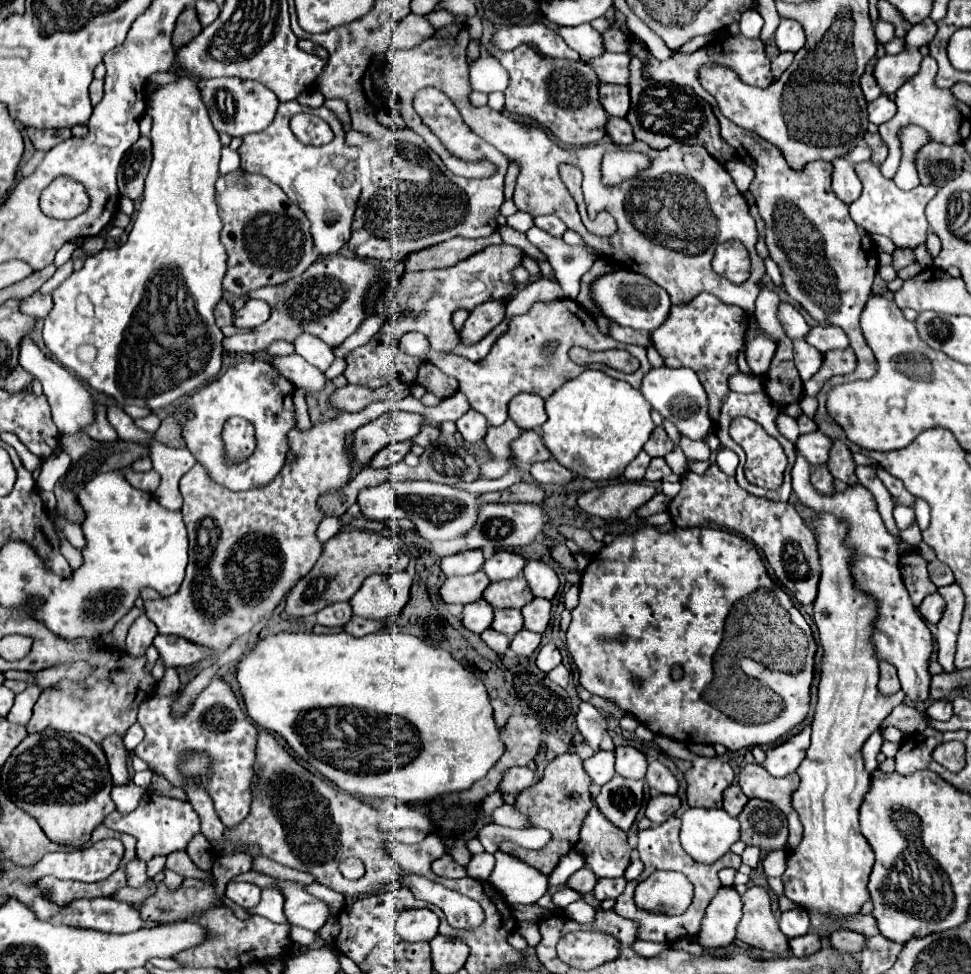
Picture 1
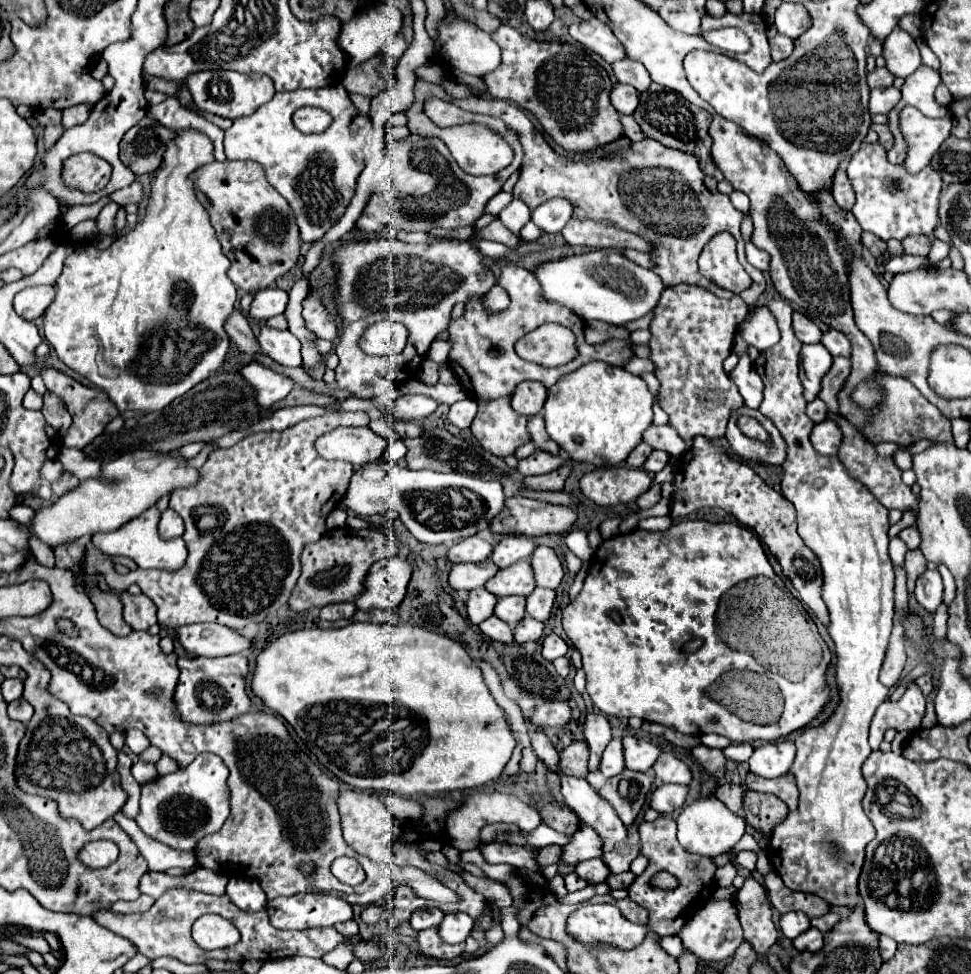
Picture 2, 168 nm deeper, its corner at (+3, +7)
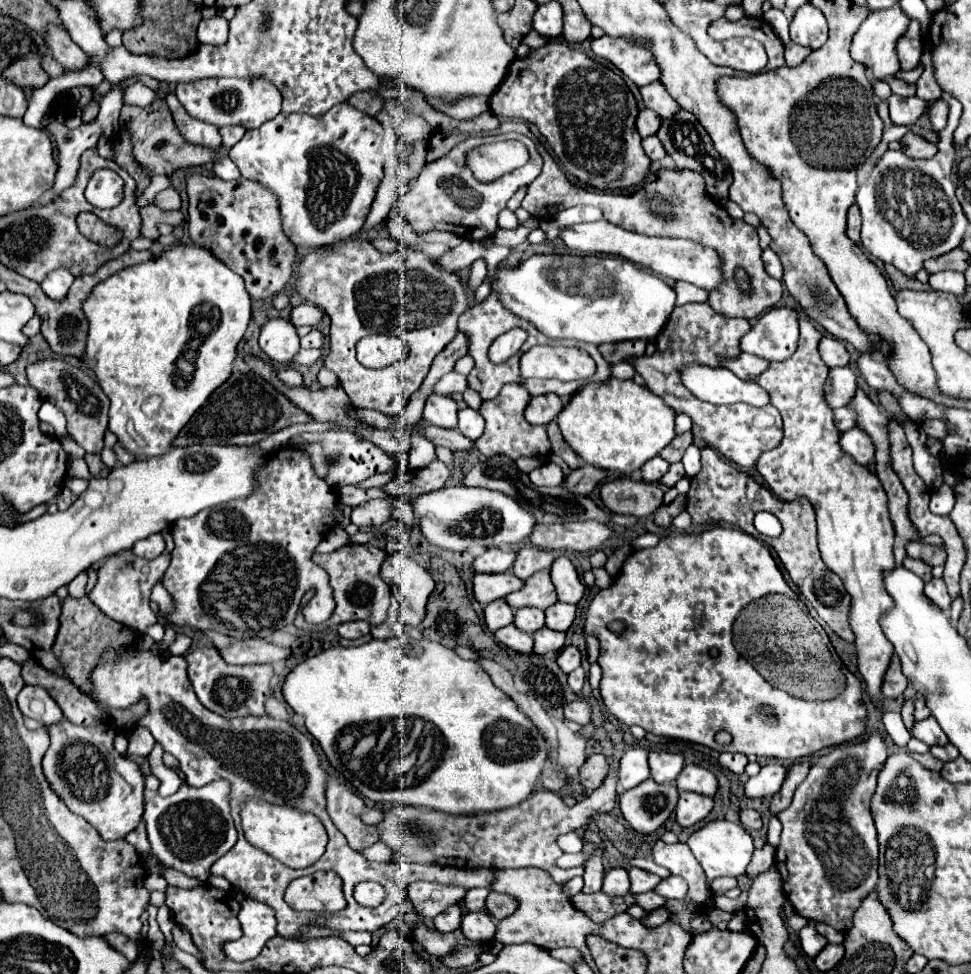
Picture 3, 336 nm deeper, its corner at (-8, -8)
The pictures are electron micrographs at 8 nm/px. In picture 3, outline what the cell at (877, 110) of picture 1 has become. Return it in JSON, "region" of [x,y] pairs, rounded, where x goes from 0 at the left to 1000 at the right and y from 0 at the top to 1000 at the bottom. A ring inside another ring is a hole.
{"region":[[[919,97],[915,101],[917,107],[917,123],[923,129],[939,129],[947,121],[947,115],[952,115],[952,103],[947,101],[929,101]]]}

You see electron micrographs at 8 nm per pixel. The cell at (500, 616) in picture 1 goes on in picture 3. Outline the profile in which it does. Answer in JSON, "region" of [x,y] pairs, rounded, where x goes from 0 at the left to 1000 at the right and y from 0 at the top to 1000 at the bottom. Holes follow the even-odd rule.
{"region":[[[533,624],[529,628],[529,643],[550,651],[552,647],[556,647],[560,643],[560,626],[556,624]]]}

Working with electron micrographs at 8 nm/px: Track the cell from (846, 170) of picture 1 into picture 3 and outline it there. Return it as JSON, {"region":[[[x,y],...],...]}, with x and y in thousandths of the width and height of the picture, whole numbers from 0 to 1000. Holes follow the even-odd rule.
{"region":[[[882,209],[873,214],[873,244],[877,244],[882,251],[886,251],[886,216]]]}

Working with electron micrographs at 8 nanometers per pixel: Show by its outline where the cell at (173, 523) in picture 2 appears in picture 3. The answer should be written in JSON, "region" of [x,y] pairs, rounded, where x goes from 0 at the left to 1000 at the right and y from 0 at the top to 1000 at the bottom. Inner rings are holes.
{"region":[[[134,565],[122,567],[119,571],[109,573],[105,583],[101,585],[101,600],[93,608],[93,614],[115,637],[126,639],[128,643],[140,649],[150,649],[150,645],[163,641],[163,632],[154,624],[154,604],[161,595],[169,591],[173,581],[175,581],[175,569],[165,569],[161,575],[144,575],[136,571]]]}

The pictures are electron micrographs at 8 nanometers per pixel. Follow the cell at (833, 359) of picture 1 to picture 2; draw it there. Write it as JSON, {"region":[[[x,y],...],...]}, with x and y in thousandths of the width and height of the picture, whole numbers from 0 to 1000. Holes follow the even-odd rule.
{"region":[[[860,367],[860,373],[856,377],[856,381],[848,387],[848,393],[846,393],[846,403],[843,408],[854,416],[856,422],[864,424],[864,412],[862,412],[862,406],[864,401],[868,399],[872,387],[874,387],[874,379],[876,379],[876,371],[870,369],[870,367]]]}

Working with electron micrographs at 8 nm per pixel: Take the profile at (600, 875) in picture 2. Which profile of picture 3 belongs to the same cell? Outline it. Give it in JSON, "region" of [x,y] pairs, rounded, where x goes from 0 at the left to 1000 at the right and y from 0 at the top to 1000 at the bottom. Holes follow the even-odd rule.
{"region":[[[628,891],[622,897],[620,916],[626,920],[645,920],[649,916],[649,903],[647,895],[643,891]]]}

